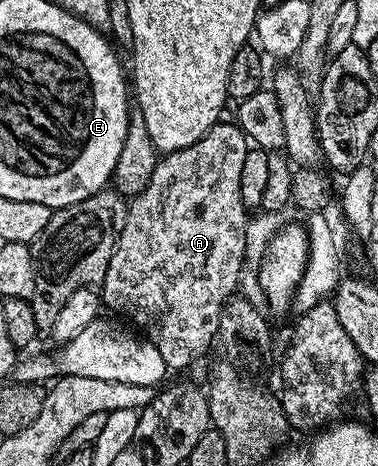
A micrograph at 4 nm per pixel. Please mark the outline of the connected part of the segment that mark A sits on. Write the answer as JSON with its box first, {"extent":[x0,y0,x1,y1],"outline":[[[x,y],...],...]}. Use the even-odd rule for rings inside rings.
{"extent":[101,121,249,372],"outline":[[[220,121],[193,145],[166,152],[156,162],[145,189],[130,200],[123,227],[109,257],[101,284],[101,299],[106,310],[108,307],[124,315],[132,328],[140,327],[146,342],[161,353],[161,361],[165,361],[172,372],[189,366],[194,355],[201,354],[213,343],[223,302],[238,288],[235,286],[247,254],[249,215],[241,201],[241,165],[248,150],[249,140],[242,129],[234,122]]]}

